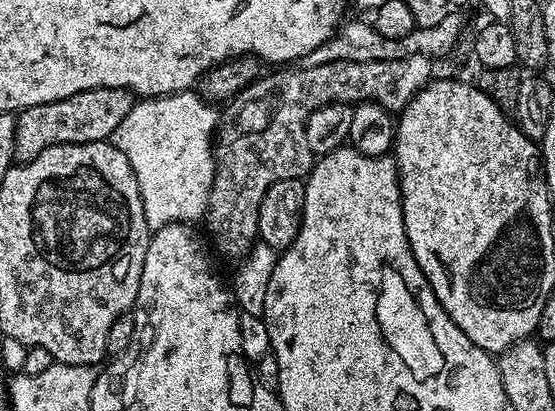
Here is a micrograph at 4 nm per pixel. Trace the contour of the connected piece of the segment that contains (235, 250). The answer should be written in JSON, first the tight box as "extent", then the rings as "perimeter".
{"extent":[204,55,435,258],"perimeter":[[[408,55],[408,59],[392,59],[391,61],[377,61],[376,63],[352,63],[351,61],[333,61],[332,63],[322,63],[316,67],[286,67],[281,71],[274,71],[274,74],[264,75],[254,85],[249,85],[239,97],[234,98],[225,106],[226,114],[221,114],[216,130],[216,136],[212,142],[214,151],[214,186],[210,192],[210,204],[206,207],[206,215],[204,218],[204,226],[210,232],[210,237],[214,240],[214,245],[226,257],[245,258],[246,254],[254,248],[258,241],[258,216],[260,215],[260,203],[264,199],[264,195],[268,191],[268,187],[272,187],[272,183],[280,183],[284,179],[302,179],[313,169],[316,160],[316,154],[308,147],[308,139],[306,138],[306,124],[310,122],[310,116],[317,109],[325,105],[331,105],[339,101],[345,105],[351,103],[361,103],[364,101],[375,101],[380,107],[391,111],[401,111],[412,98],[418,94],[425,85],[429,85],[434,73],[435,62],[424,55]]]}

